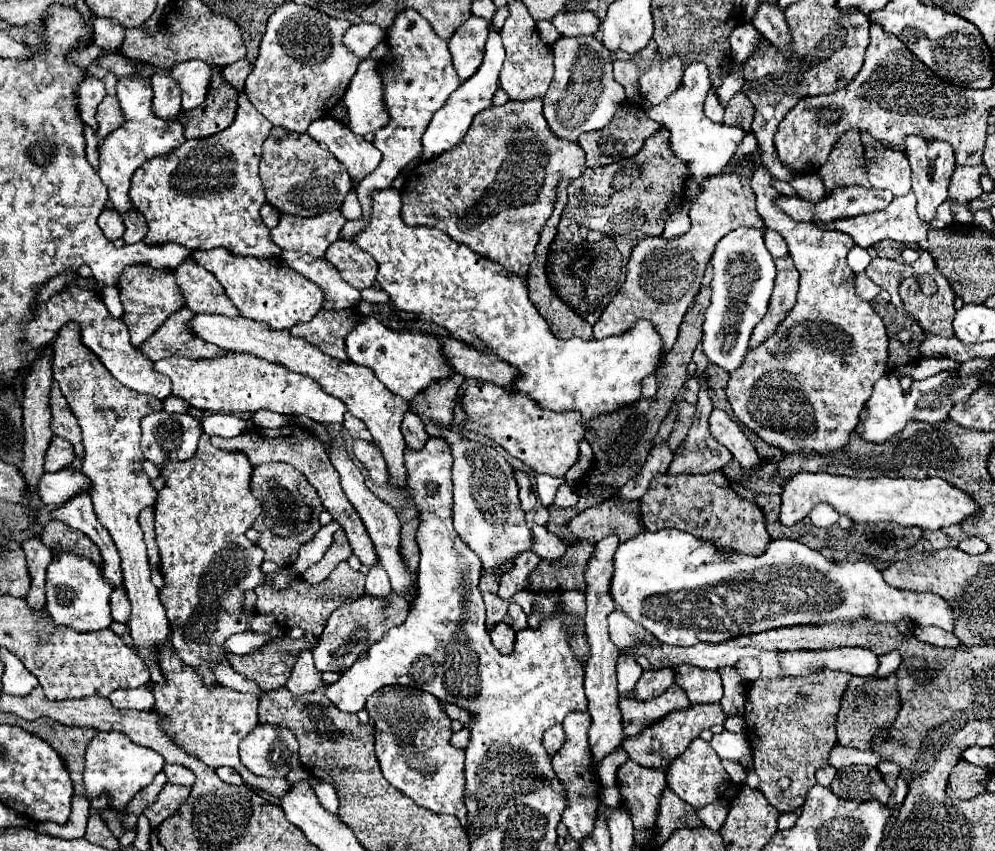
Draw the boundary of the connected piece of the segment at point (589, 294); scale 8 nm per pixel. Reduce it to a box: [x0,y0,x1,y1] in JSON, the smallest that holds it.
[547,127,691,325]

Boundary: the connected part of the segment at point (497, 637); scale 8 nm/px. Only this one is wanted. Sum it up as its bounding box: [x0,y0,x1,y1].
[491,623,515,653]

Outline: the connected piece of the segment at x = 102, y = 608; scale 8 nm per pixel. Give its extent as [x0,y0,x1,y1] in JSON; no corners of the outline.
[45,553,111,631]

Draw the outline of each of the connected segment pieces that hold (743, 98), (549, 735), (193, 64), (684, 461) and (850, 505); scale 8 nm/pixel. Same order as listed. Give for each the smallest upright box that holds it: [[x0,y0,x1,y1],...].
[[725,91,753,131],[543,725,565,755],[169,61,215,109],[667,385,733,475],[779,473,979,529]]

